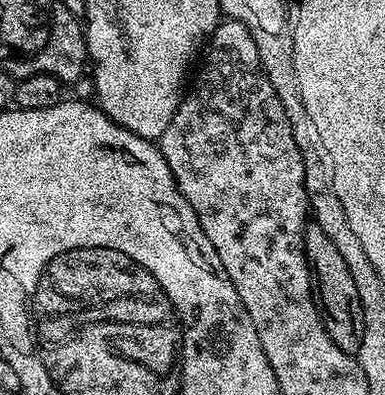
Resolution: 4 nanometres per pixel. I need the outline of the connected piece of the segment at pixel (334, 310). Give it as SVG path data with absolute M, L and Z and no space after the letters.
M308 224L303 233L303 246L307 256L307 266L311 268L311 288L315 295L315 305L321 315L321 323L325 323L325 331L329 331L329 339L341 347L341 351L355 355L361 347L361 339L365 335L365 315L361 307L361 299L357 295L357 286L353 284L353 274L345 264L345 258L337 246L325 235L325 231L317 224Z

